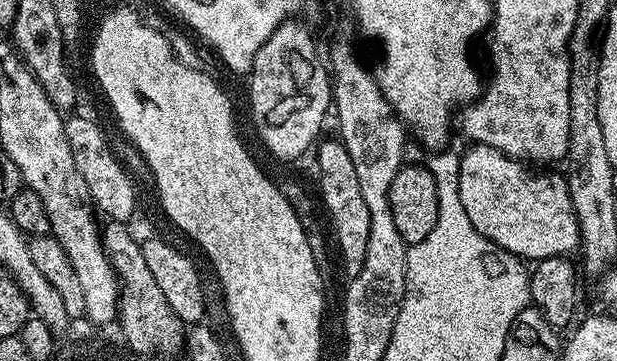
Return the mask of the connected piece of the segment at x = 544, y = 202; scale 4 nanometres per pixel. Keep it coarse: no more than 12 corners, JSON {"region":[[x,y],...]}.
{"region":[[470,143],[459,200],[526,262],[578,251],[564,175]]}

